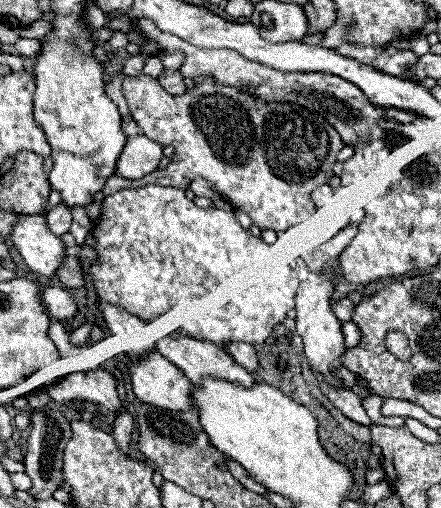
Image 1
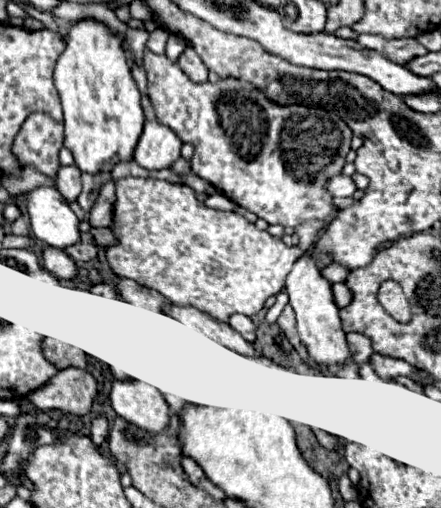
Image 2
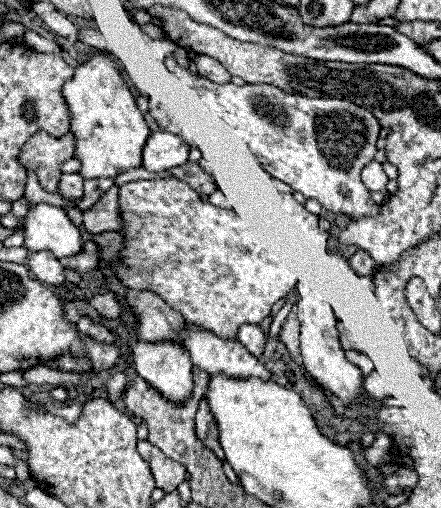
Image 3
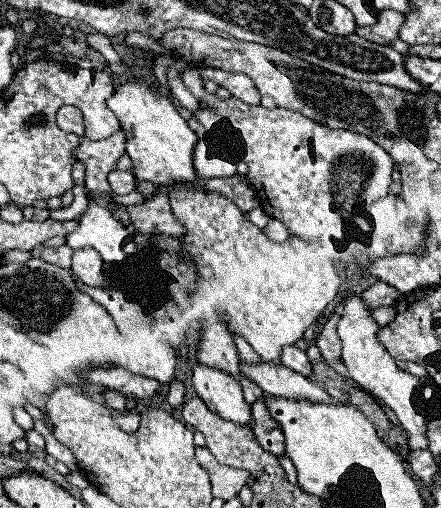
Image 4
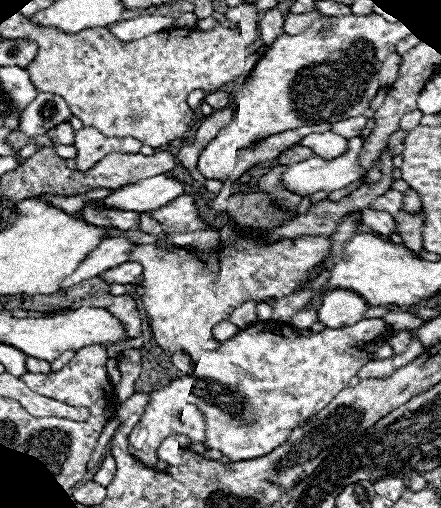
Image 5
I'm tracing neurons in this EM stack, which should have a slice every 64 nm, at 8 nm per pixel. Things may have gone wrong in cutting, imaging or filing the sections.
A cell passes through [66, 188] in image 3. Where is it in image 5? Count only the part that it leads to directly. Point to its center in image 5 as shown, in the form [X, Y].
[380, 222]

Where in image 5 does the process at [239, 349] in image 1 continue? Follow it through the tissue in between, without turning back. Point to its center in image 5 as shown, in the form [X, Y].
[128, 272]

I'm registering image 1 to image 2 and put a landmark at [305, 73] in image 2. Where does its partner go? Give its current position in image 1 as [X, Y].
[285, 77]

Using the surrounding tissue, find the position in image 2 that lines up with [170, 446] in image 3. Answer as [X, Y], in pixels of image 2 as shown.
[156, 488]

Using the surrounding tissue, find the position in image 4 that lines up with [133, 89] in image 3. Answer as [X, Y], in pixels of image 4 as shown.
[173, 96]

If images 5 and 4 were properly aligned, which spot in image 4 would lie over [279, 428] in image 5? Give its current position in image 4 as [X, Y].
[346, 141]

